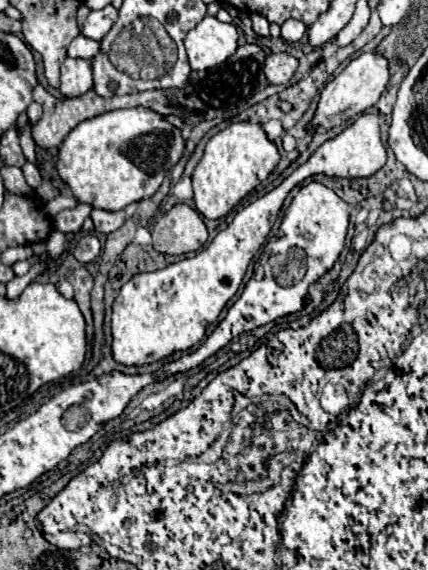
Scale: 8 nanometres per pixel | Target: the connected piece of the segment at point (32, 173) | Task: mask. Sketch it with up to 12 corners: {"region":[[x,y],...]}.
{"region":[[28,161],[22,166],[27,184],[36,189],[42,182],[38,167]]}

